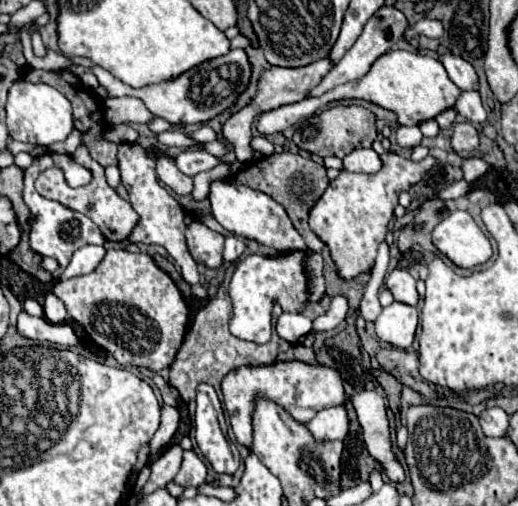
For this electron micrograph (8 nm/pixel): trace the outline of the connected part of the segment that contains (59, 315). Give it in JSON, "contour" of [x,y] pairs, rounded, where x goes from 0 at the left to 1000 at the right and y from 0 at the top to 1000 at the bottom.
{"contour":[[[93,579],[89,583],[89,595],[85,595],[85,626],[112,642],[112,638],[124,638],[131,630],[131,615],[127,615],[127,603],[120,599],[116,587],[108,587],[104,579]]]}

